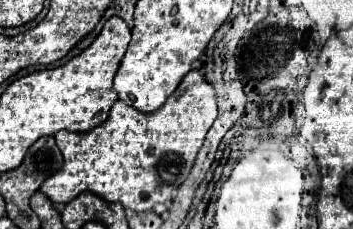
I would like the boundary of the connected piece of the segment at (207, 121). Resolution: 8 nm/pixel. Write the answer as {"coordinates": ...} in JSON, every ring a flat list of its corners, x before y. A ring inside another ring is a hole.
{"coordinates":[[191,70,173,92,173,96,155,112,137,112,127,106,123,100,117,100,111,108,109,118,89,132,67,132,61,130,55,134,55,142,63,154,63,168,47,178,41,184,41,192,51,198,51,202,69,204,81,192,89,190,91,194,103,198,105,202,121,202,123,208,143,212,151,210,159,202,169,202,173,192,185,182,189,170,195,162,199,148,203,146,205,134,217,118,217,96,213,86,203,78,199,70]]}

